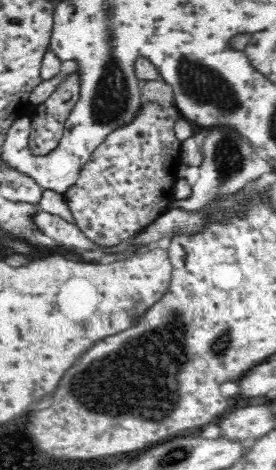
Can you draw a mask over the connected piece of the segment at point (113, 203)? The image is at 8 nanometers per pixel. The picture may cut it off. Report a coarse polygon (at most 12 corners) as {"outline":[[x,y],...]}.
{"outline":[[142,101],[62,194],[102,247],[173,205],[175,106]]}

